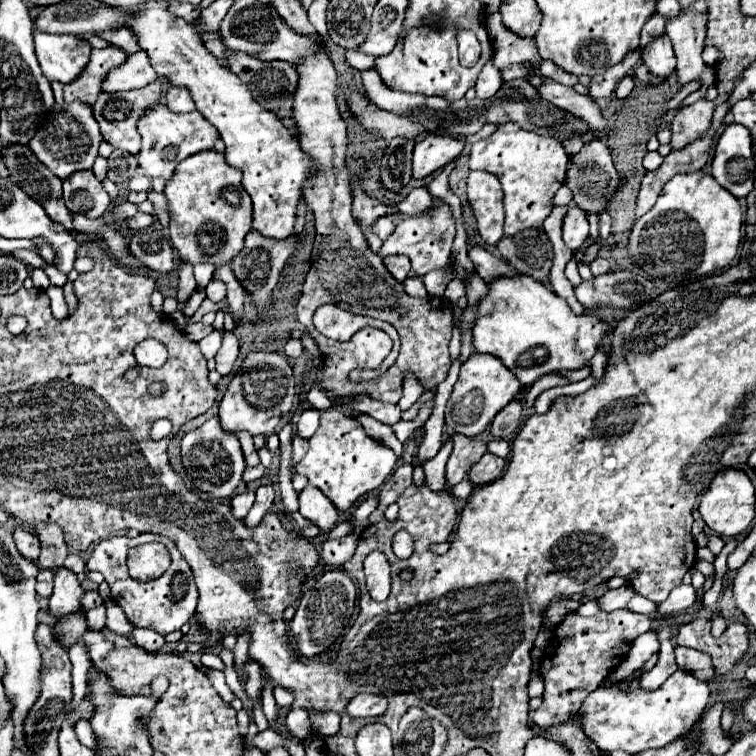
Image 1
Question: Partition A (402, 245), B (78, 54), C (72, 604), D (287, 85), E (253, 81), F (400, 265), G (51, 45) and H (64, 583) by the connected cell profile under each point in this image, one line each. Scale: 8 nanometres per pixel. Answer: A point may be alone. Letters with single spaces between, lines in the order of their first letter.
A
B G
C H
D E
F

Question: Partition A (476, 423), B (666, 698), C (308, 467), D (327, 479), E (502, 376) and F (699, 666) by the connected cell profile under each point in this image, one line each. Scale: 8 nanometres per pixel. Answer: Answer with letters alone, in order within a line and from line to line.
A E
B
C D
F

